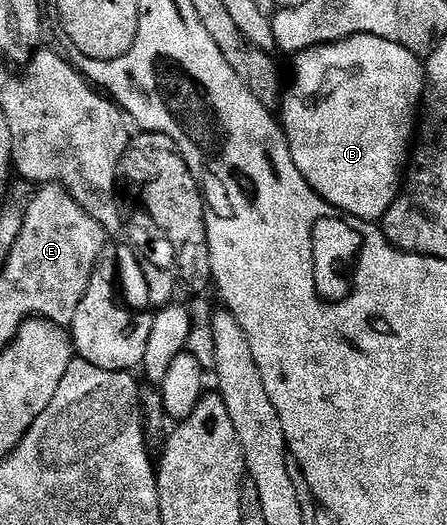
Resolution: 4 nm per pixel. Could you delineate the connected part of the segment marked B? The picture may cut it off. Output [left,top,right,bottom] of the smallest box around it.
[279,36,425,222]

